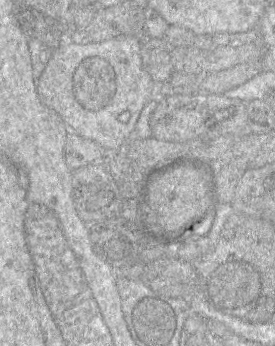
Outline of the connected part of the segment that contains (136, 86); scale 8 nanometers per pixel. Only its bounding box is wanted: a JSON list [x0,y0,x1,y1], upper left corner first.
[37,36,157,150]

